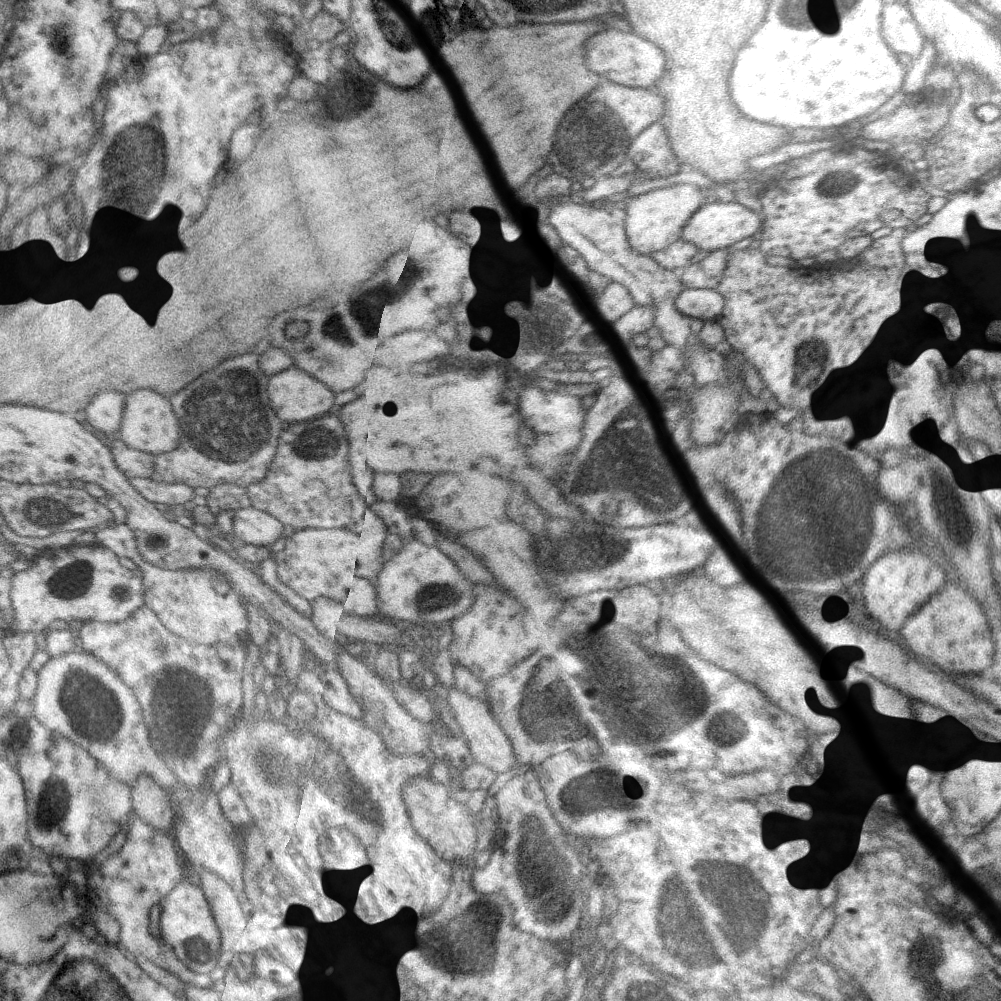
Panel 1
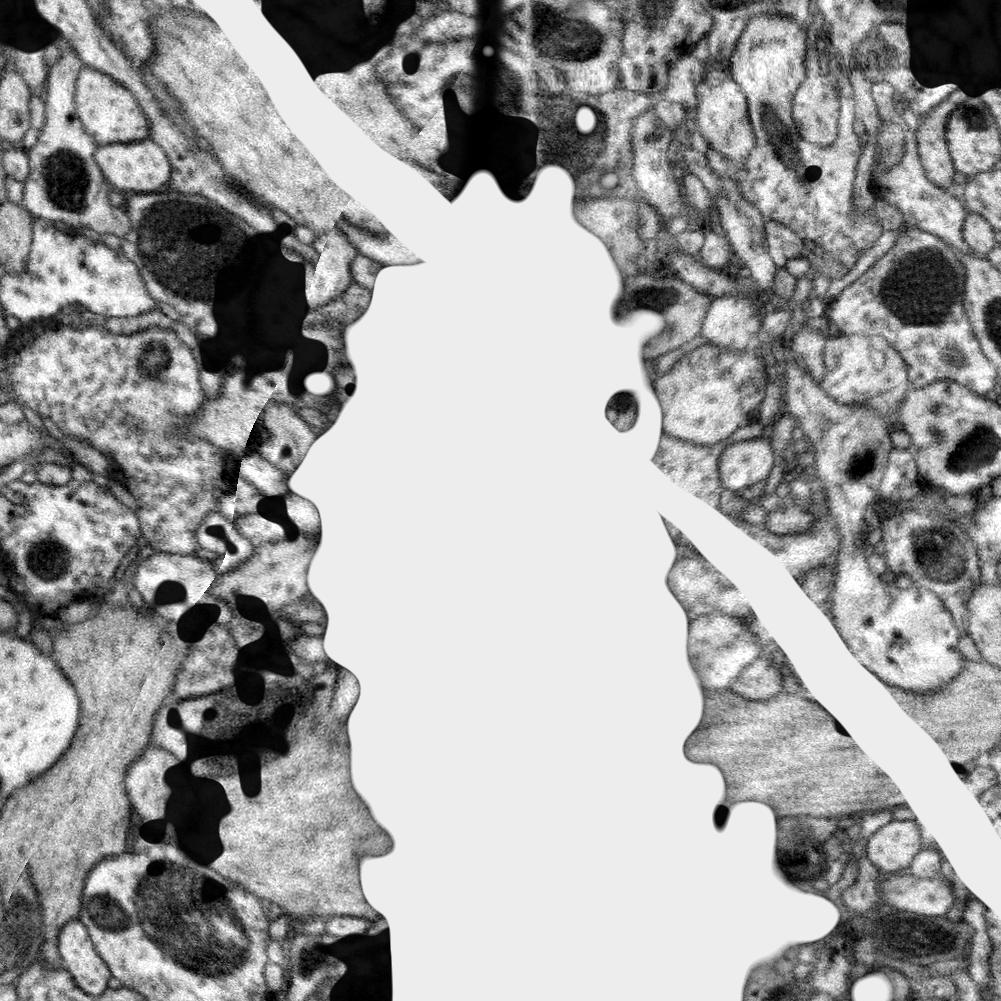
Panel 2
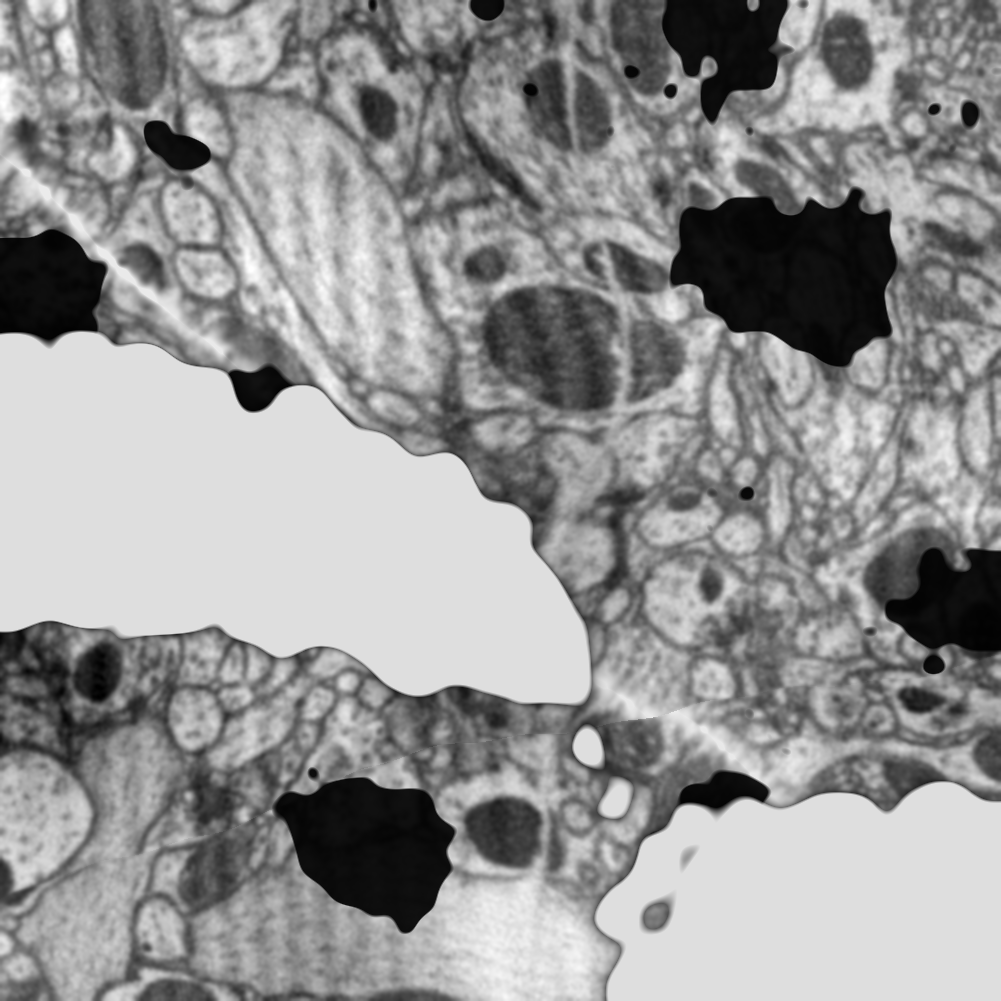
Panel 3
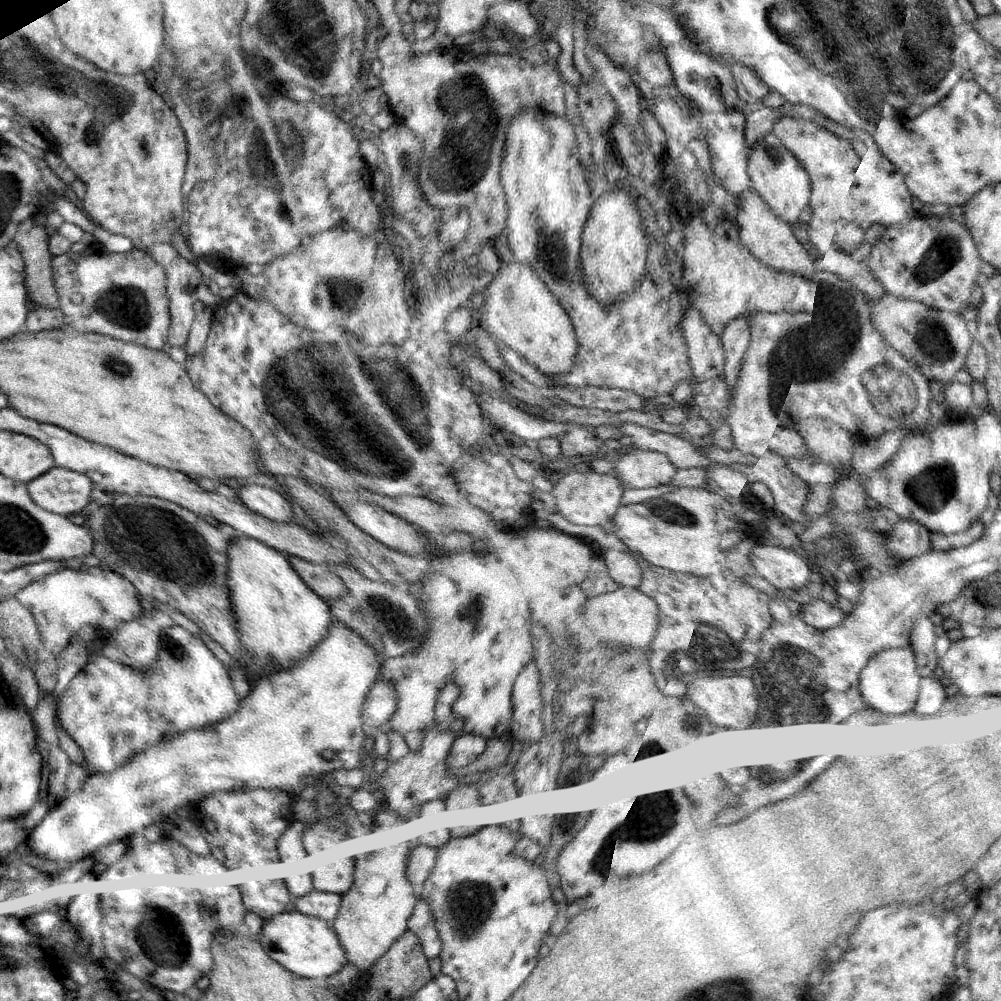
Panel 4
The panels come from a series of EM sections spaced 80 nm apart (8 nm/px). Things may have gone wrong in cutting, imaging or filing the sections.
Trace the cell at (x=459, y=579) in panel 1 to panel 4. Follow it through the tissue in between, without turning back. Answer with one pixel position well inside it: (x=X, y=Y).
(x=588, y=496)

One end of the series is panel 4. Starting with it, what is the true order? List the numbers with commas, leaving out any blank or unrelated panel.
4, 3, 2, 1

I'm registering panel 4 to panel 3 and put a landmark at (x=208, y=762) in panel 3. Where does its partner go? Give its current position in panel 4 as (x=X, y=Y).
(x=342, y=978)

